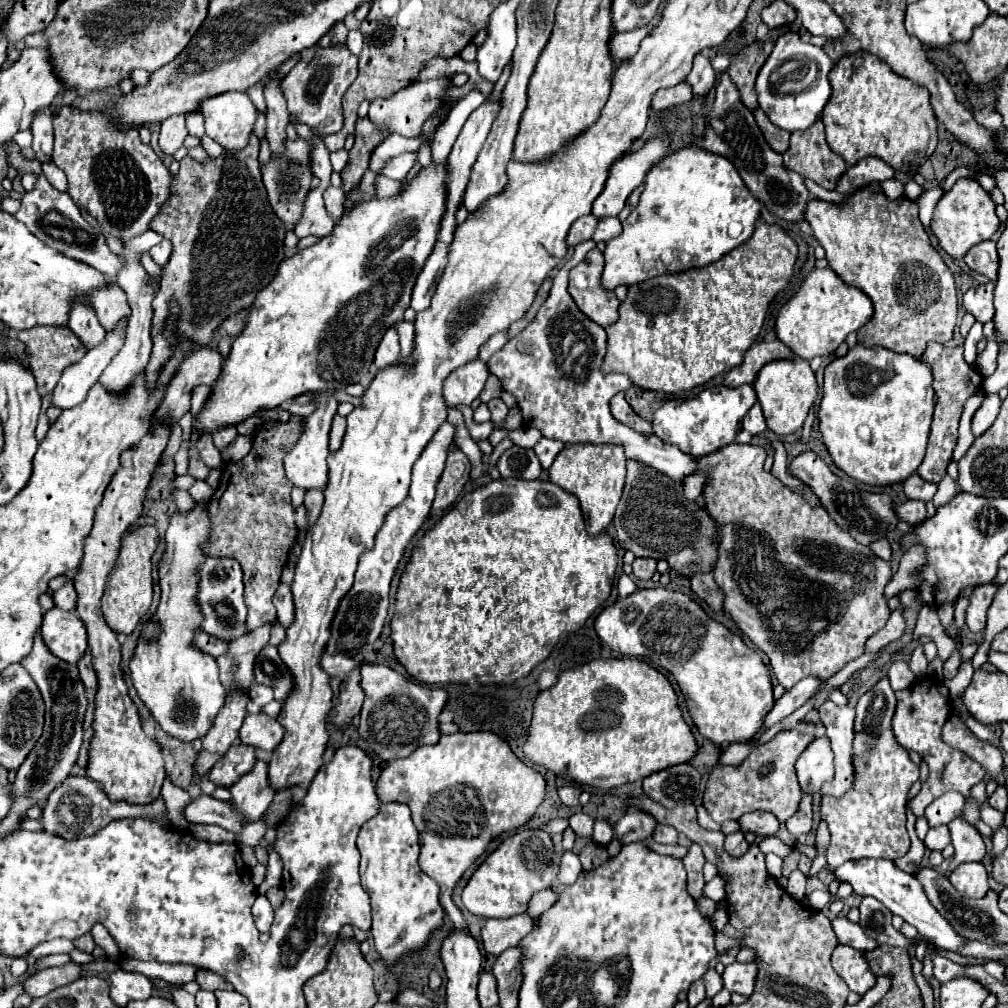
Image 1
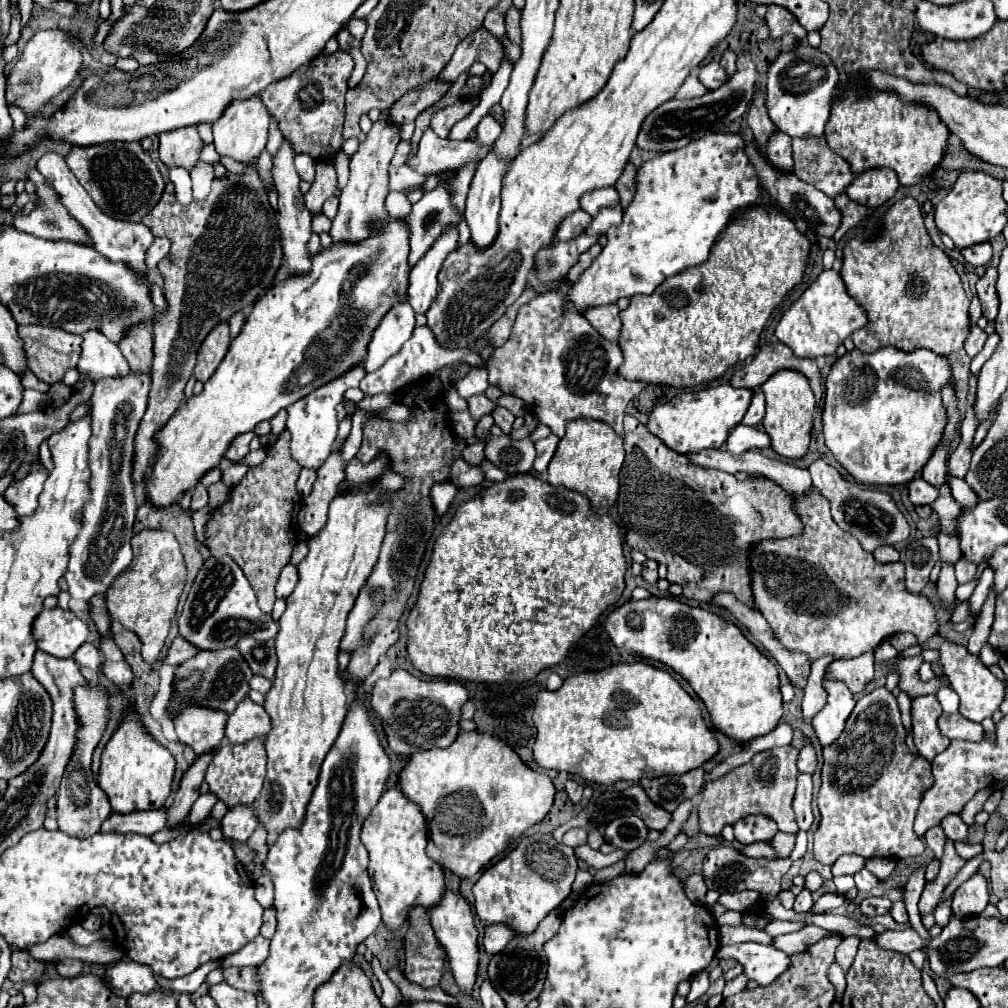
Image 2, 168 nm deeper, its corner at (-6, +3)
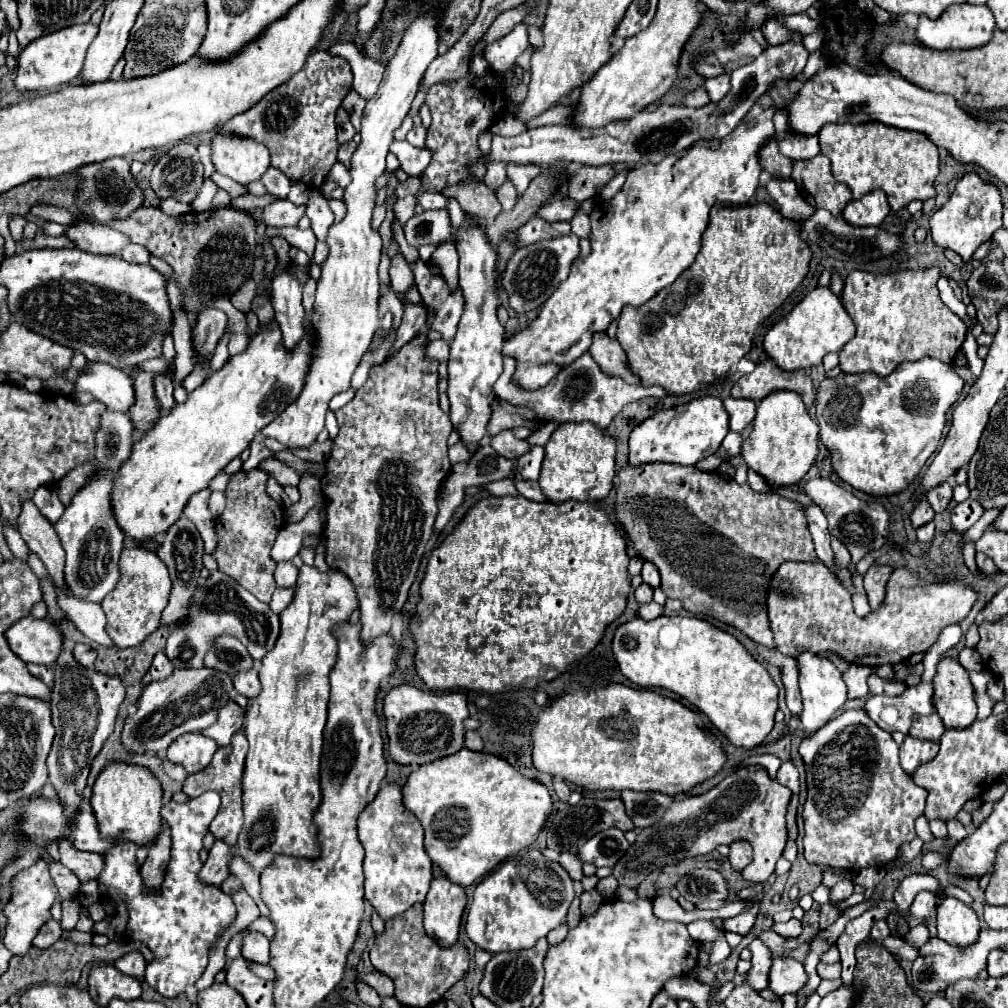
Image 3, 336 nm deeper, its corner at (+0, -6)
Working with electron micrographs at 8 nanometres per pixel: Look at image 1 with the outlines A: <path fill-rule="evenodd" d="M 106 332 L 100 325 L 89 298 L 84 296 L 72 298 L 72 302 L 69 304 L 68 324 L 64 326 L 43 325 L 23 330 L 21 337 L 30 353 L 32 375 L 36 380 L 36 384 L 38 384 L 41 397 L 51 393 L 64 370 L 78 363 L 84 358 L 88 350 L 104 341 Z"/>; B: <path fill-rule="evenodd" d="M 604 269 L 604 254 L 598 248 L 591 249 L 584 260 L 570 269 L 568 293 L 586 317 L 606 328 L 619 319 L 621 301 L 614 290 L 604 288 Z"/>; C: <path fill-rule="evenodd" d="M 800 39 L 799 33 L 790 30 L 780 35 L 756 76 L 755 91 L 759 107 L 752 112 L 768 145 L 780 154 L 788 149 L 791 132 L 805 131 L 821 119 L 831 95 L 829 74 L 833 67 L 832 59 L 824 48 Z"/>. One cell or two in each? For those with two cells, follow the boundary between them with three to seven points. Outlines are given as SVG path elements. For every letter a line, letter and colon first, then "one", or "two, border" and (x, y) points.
A: two, border (67, 324), (78, 337), (88, 349)
B: one
C: two, border (759, 107), (774, 124), (790, 132)

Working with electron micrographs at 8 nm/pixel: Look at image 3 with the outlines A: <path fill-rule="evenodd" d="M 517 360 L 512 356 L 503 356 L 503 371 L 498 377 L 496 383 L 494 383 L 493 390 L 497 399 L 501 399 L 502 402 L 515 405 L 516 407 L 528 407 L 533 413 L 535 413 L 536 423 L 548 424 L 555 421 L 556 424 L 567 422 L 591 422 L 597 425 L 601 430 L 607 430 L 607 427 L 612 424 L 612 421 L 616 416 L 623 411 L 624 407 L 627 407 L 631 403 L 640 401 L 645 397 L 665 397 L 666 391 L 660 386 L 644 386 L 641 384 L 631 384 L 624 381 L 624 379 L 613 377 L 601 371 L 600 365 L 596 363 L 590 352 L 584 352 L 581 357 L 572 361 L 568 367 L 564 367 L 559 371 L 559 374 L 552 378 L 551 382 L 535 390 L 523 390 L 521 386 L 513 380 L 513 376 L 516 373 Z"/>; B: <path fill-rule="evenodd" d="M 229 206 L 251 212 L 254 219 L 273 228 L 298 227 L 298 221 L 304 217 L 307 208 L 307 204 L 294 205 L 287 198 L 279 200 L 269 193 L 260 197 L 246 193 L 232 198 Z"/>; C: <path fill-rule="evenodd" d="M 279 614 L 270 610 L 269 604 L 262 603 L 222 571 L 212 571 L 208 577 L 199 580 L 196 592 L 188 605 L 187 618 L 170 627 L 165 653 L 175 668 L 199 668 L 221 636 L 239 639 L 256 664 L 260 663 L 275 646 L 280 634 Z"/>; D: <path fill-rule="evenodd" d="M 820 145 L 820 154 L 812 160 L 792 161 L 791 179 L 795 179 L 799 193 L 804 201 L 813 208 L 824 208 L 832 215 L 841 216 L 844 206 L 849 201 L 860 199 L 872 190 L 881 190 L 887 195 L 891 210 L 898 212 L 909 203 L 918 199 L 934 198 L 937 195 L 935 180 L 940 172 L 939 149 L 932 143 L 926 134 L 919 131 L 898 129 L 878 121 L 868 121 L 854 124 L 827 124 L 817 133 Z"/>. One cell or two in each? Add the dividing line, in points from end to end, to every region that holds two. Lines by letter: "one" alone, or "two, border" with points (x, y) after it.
A: one
B: two, border (278, 200), (262, 207), (256, 207), (251, 212)
C: one
D: two, border (821, 151), (830, 162), (831, 174), (848, 188), (853, 197)

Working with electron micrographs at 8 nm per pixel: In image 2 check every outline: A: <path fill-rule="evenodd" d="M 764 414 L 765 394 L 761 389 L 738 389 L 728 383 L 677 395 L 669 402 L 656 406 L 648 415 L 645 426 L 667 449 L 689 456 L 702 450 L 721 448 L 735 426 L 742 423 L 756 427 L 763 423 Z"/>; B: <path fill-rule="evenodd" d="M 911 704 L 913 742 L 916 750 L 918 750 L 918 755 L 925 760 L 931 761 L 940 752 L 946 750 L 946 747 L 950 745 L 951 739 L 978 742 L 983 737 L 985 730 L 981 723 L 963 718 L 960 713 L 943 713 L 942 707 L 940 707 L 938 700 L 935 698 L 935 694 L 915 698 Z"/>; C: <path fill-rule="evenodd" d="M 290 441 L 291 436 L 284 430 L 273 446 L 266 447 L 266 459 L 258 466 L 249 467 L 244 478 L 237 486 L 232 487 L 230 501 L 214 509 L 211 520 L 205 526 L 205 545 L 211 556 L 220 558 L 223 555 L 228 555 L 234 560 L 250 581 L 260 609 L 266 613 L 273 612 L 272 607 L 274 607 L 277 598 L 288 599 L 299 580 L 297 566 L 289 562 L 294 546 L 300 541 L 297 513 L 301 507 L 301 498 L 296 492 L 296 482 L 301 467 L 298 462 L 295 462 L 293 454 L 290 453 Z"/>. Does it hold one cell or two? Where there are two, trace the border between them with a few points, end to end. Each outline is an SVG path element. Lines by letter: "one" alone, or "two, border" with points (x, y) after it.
A: two, border (753, 391), (750, 394), (749, 406), (741, 419), (742, 422)
B: two, border (942, 712), (937, 718), (936, 725), (939, 731), (950, 739)
C: two, border (289, 563), (279, 572), (277, 577), (274, 587), (274, 594), (277, 597)

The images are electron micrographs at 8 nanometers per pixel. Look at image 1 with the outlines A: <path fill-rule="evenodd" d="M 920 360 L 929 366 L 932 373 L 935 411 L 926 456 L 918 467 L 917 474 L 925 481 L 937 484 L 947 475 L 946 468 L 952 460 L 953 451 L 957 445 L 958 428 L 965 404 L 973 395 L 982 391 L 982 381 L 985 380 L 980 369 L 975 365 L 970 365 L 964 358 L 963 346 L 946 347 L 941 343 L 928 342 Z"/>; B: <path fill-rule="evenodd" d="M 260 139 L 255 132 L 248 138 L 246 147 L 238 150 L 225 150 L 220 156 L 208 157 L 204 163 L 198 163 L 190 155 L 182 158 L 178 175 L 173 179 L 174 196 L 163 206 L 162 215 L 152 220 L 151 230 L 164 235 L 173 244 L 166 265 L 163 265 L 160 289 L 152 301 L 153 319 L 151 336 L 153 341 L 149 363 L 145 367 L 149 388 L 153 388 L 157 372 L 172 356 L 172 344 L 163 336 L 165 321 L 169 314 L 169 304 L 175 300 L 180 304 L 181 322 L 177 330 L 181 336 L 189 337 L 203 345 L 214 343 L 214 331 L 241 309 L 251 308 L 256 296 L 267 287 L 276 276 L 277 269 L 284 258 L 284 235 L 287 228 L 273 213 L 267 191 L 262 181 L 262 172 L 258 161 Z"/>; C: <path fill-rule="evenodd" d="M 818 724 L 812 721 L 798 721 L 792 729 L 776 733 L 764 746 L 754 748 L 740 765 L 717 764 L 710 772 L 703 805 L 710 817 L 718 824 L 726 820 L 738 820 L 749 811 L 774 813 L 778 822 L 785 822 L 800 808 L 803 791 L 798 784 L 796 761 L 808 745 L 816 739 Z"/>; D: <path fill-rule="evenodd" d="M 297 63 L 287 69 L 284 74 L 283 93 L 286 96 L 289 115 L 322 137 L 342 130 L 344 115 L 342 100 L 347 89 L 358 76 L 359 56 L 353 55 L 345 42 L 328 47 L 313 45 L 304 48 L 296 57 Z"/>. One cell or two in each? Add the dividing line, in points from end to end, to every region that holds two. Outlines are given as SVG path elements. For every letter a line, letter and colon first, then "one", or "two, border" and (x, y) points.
A: one
B: one
C: one
D: one

